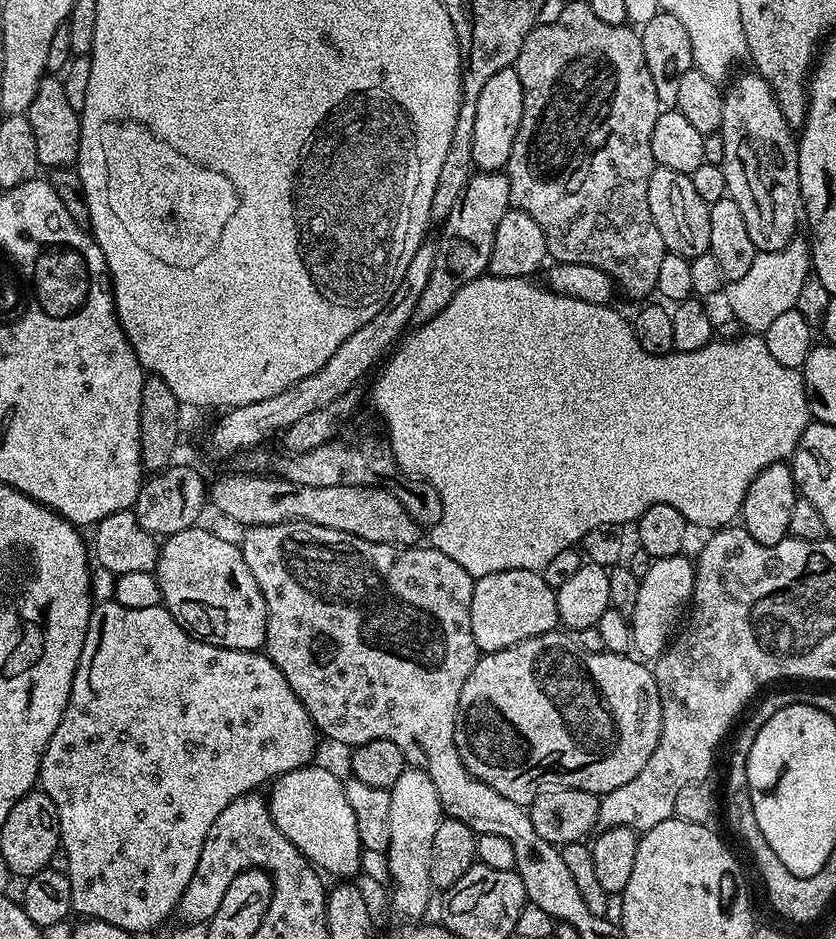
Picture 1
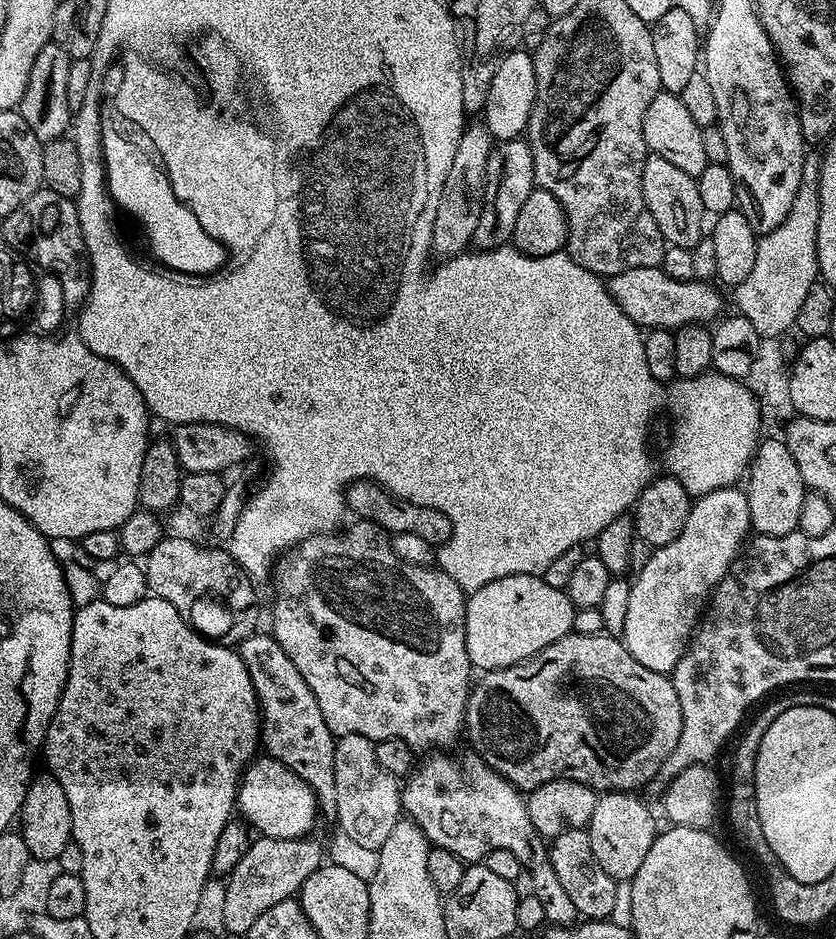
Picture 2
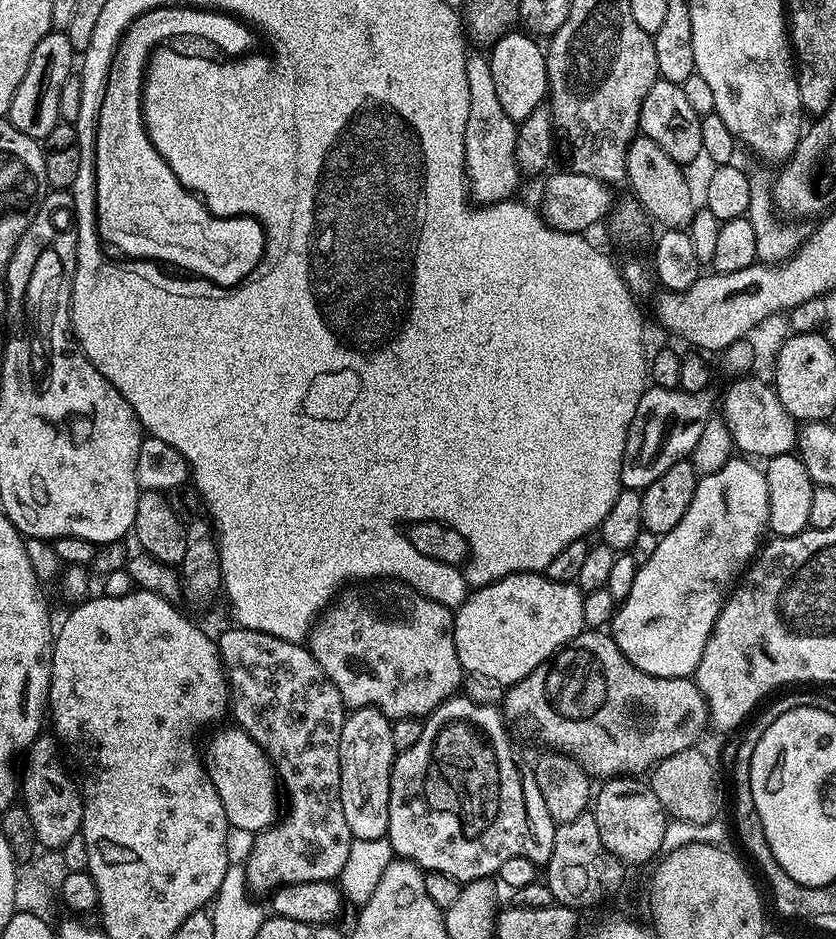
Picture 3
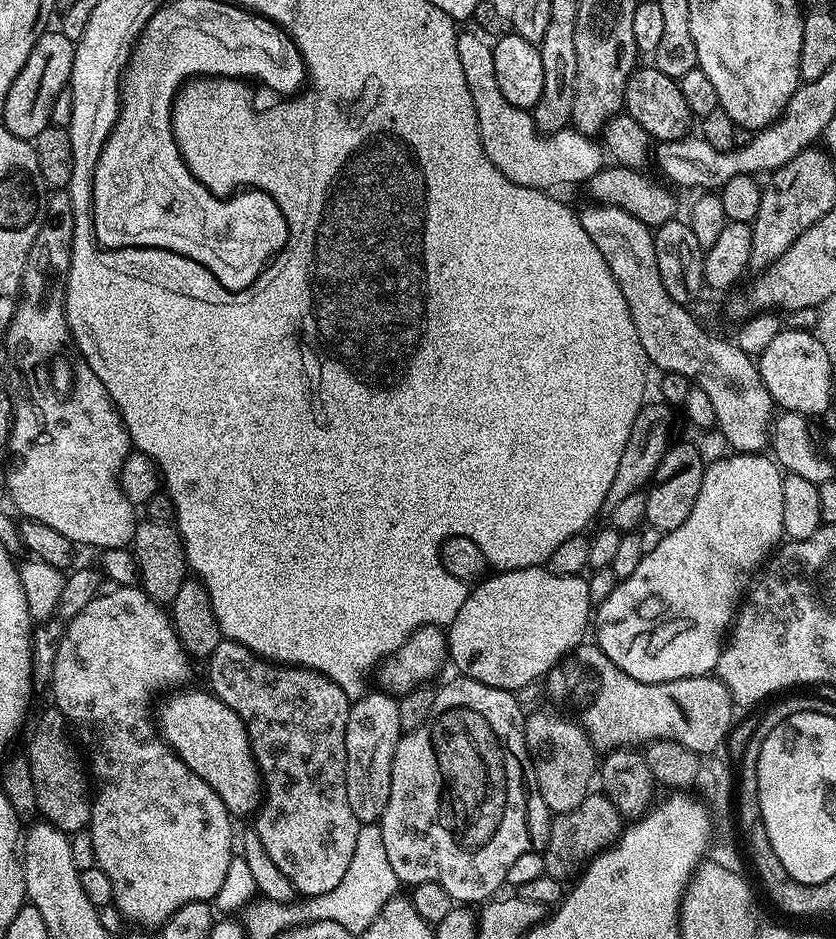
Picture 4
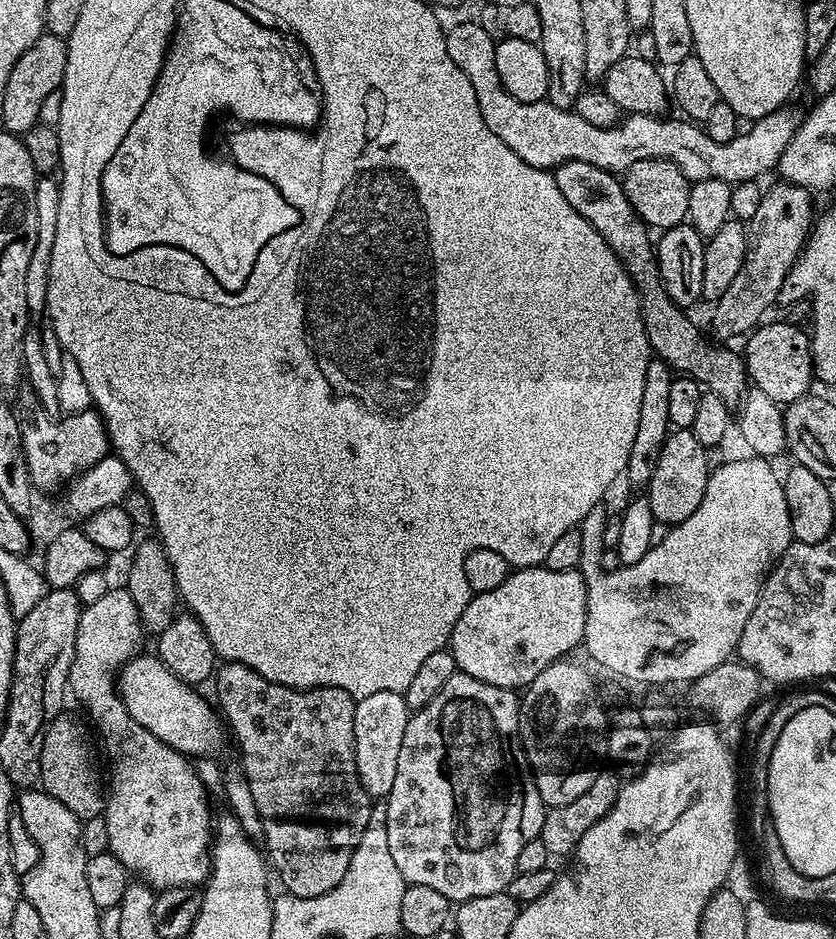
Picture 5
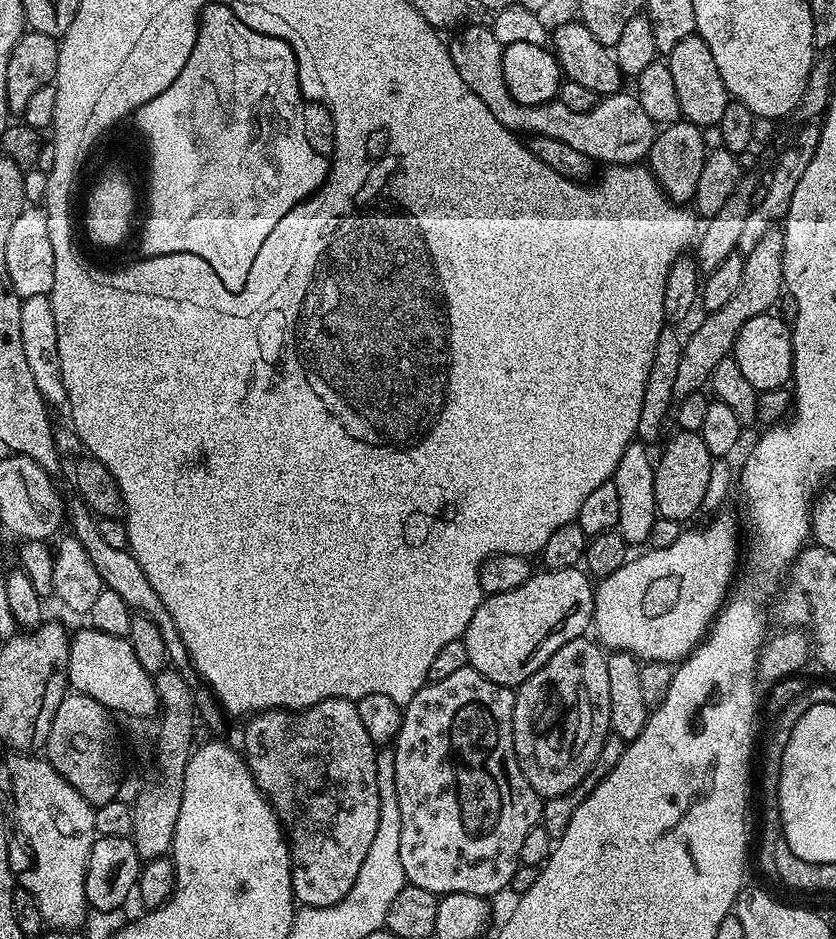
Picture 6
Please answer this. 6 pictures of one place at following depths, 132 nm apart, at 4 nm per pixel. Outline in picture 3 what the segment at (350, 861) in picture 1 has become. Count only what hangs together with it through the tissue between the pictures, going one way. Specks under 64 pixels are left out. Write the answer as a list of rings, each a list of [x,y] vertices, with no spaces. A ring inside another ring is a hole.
[[[231,726],[213,738],[206,752],[208,776],[214,782],[214,790],[218,790],[218,798],[222,798],[222,810],[226,810],[226,818],[233,829],[247,834],[263,832],[277,823],[282,804],[276,801],[278,777],[272,760],[238,726]]]

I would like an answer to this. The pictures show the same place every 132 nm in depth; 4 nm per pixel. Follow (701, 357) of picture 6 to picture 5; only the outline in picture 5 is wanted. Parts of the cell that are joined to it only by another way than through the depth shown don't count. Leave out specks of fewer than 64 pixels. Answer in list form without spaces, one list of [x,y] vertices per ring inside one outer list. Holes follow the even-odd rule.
[[[776,182],[772,189],[769,187],[765,191],[762,202],[758,202],[758,211],[746,224],[748,245],[742,270],[738,270],[734,283],[720,300],[715,301],[713,307],[716,309],[712,312],[712,328],[721,336],[721,341],[728,342],[731,336],[747,337],[767,317],[764,315],[779,298],[780,291],[783,288],[785,291],[794,262],[804,248],[808,233],[812,231],[812,196],[813,193],[802,186]]]

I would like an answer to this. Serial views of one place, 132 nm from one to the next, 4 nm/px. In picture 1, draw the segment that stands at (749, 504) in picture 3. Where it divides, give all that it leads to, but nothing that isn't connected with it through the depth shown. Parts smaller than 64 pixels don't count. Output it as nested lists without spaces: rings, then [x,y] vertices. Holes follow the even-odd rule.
[[[682,554],[653,561],[647,573],[641,577],[638,599],[630,617],[633,649],[637,653],[640,652],[641,654],[638,654],[641,657],[655,659],[667,648],[679,620],[691,601],[694,580],[695,565],[689,557],[686,559]]]

